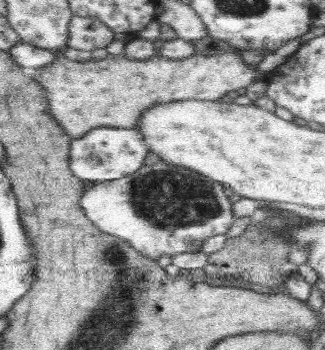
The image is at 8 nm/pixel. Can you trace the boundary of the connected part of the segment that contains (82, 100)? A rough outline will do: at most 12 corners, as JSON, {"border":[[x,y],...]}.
{"border":[[242,51],[180,60],[62,53],[36,69],[72,139],[260,75]]}

